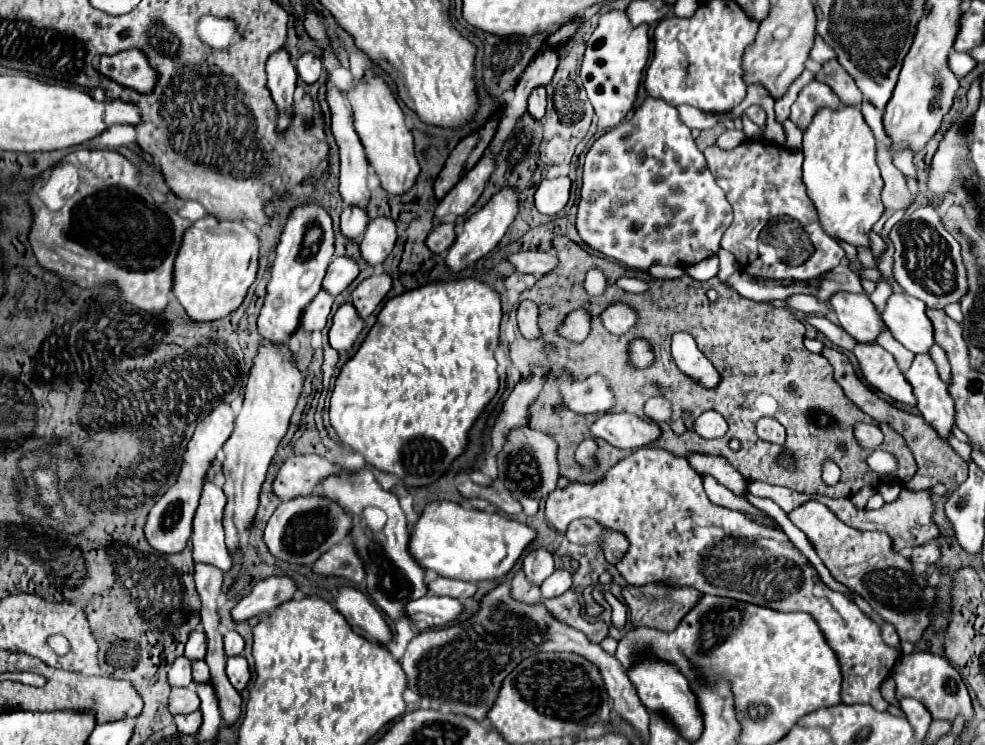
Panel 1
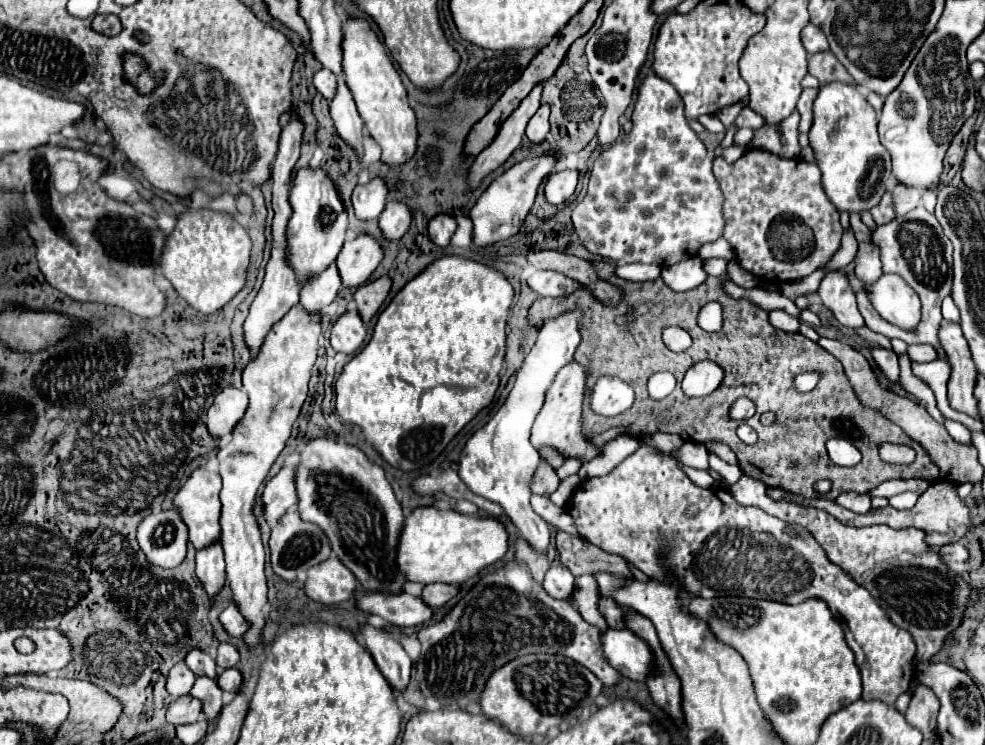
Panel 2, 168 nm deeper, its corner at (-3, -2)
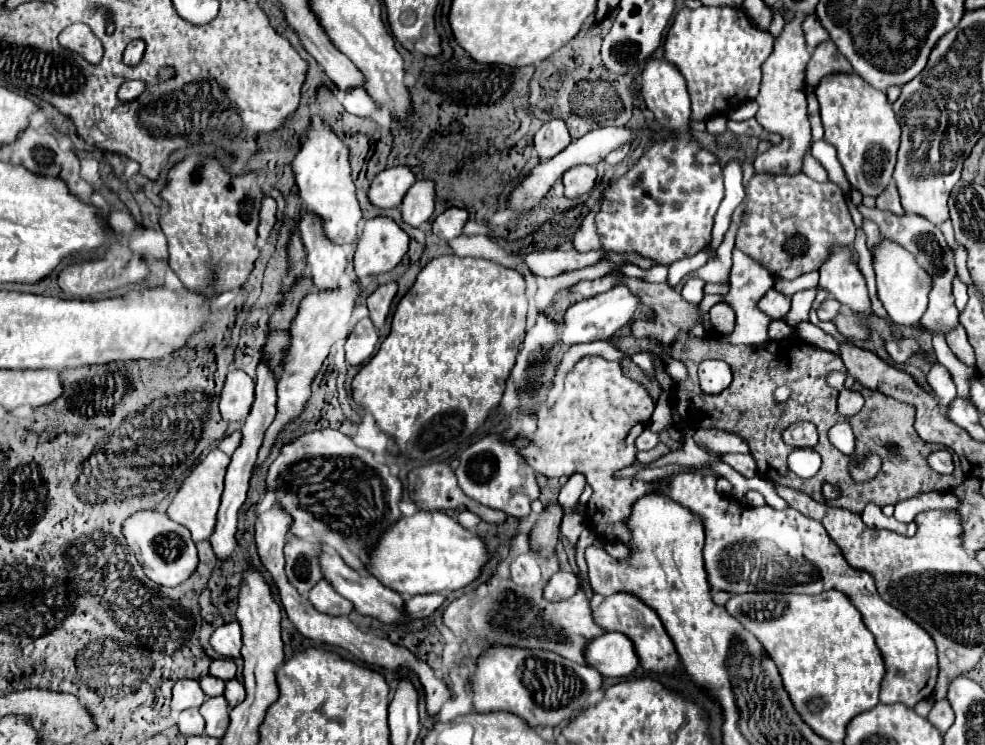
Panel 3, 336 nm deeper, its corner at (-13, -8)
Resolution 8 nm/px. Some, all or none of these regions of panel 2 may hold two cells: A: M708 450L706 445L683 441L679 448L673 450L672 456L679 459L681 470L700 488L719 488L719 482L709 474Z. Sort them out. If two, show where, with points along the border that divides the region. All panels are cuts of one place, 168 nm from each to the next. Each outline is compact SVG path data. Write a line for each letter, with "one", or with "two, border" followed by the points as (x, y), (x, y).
A: two, border (679, 462), (693, 467), (707, 471)

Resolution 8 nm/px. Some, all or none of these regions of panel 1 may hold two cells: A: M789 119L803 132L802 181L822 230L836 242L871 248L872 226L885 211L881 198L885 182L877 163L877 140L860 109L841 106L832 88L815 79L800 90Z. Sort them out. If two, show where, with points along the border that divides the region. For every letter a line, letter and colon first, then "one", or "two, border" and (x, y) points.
A: two, border (841, 106), (820, 109), (813, 116), (803, 133)

